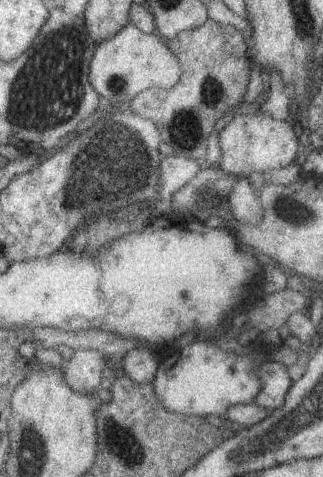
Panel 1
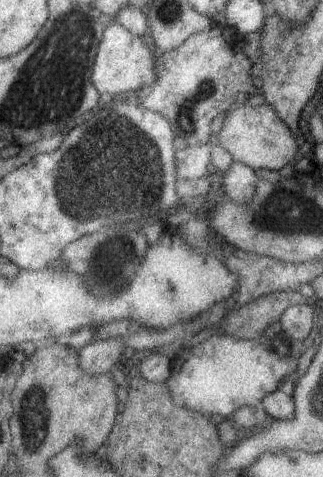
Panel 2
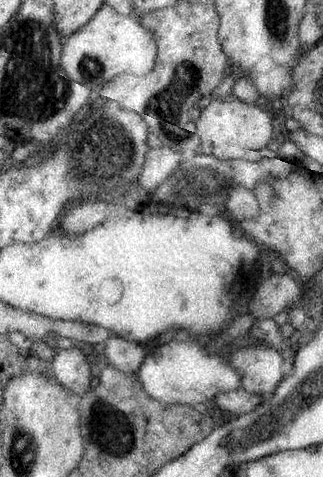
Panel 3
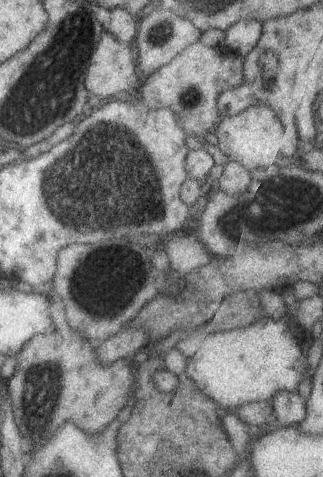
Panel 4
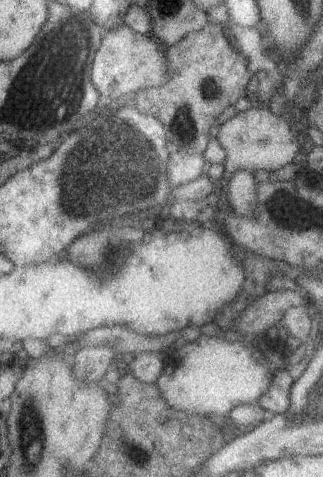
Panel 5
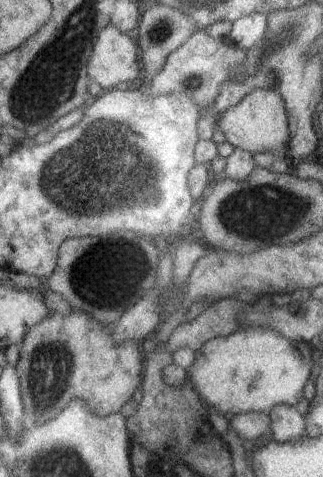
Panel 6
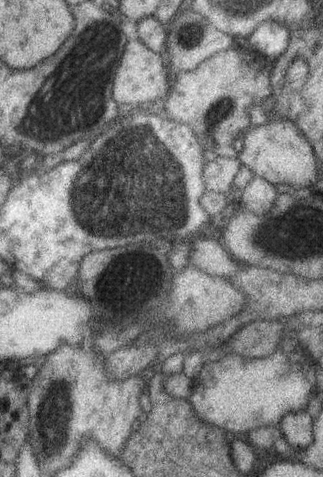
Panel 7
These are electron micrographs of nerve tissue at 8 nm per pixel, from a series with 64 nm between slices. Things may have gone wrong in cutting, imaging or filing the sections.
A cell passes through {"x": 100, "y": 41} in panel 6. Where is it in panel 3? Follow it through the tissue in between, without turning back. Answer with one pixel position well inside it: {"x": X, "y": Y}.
{"x": 110, "y": 44}

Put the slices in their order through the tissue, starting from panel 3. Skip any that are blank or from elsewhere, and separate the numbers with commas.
3, 1, 5, 2, 7, 4, 6

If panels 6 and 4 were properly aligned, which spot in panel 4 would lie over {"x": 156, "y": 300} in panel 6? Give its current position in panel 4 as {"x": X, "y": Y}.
{"x": 152, "y": 309}

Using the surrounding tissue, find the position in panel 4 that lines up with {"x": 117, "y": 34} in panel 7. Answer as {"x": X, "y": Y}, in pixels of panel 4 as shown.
{"x": 89, "y": 28}

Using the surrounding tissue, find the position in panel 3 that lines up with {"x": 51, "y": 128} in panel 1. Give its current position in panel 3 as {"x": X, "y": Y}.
{"x": 41, "y": 117}

